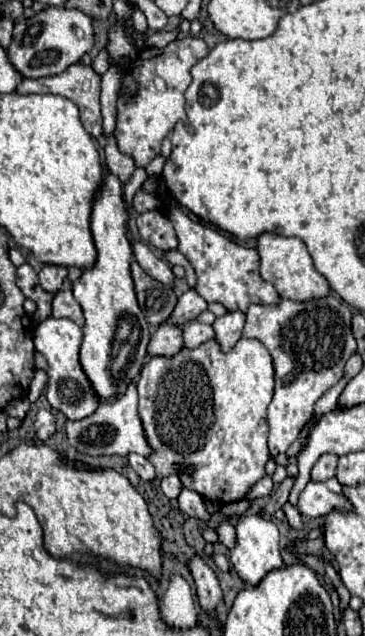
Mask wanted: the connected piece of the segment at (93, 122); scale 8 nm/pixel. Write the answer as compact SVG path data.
M73 63L67 71L53 75L53 77L45 77L45 79L23 79L19 83L17 93L19 95L31 95L31 93L51 93L51 95L63 95L67 99L71 99L83 117L83 127L91 137L99 137L103 135L103 127L101 127L101 107L99 107L99 83L101 83L101 75L97 75L93 71L91 65L83 65Z

